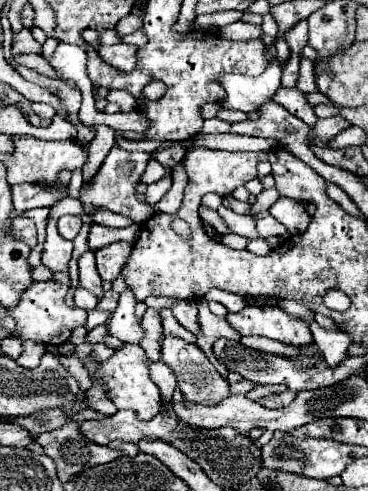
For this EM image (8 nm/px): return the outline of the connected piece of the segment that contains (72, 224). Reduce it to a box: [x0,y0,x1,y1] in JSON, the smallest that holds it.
[58,216,82,240]

